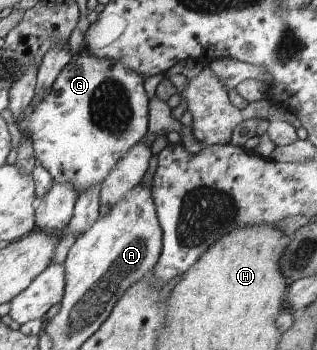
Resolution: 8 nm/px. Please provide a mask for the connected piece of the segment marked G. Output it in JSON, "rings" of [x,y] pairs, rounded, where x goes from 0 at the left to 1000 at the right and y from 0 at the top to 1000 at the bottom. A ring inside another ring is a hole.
{"rings":[[[252,149],[199,191],[186,220],[167,231],[155,266],[129,289],[98,289],[50,357],[69,386],[91,386],[104,443],[155,489],[180,523],[224,523],[246,557],[268,551],[331,517],[363,466],[394,449],[464,380],[470,277],[457,263],[451,220],[401,197],[375,174],[312,169]]]}

